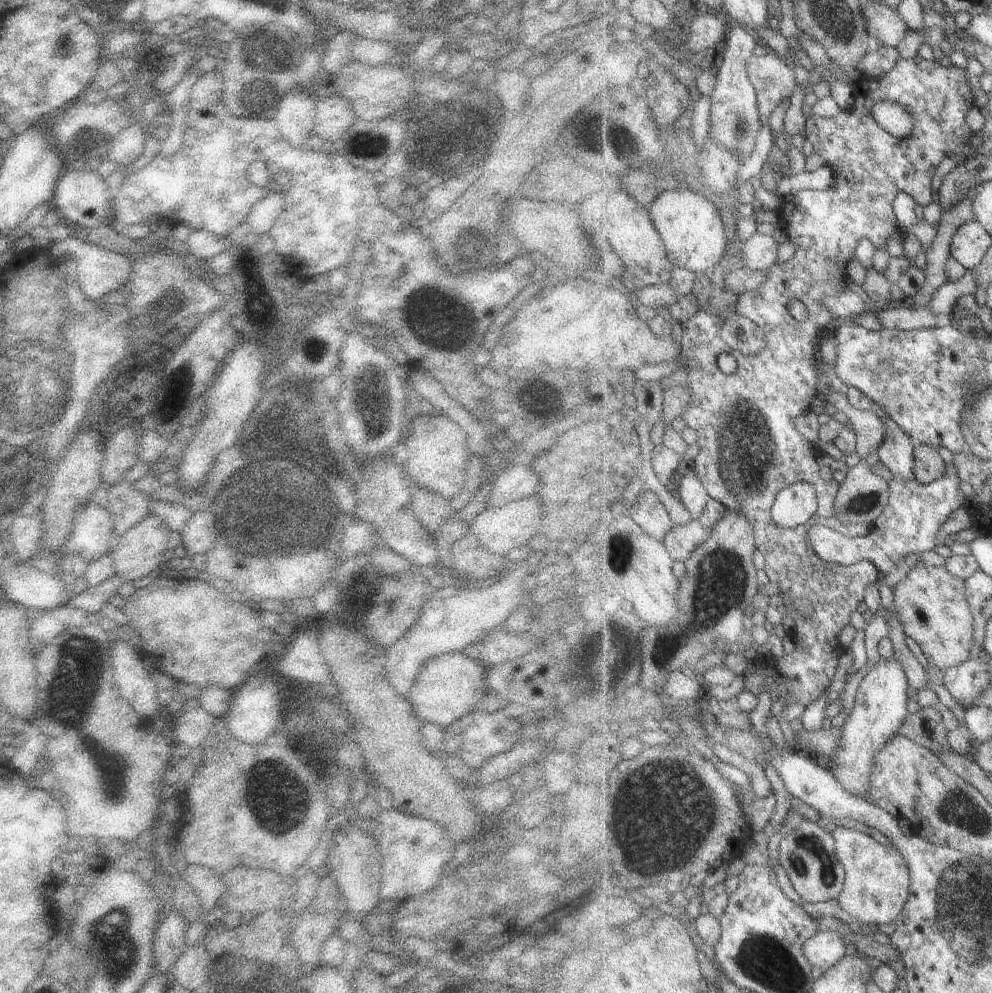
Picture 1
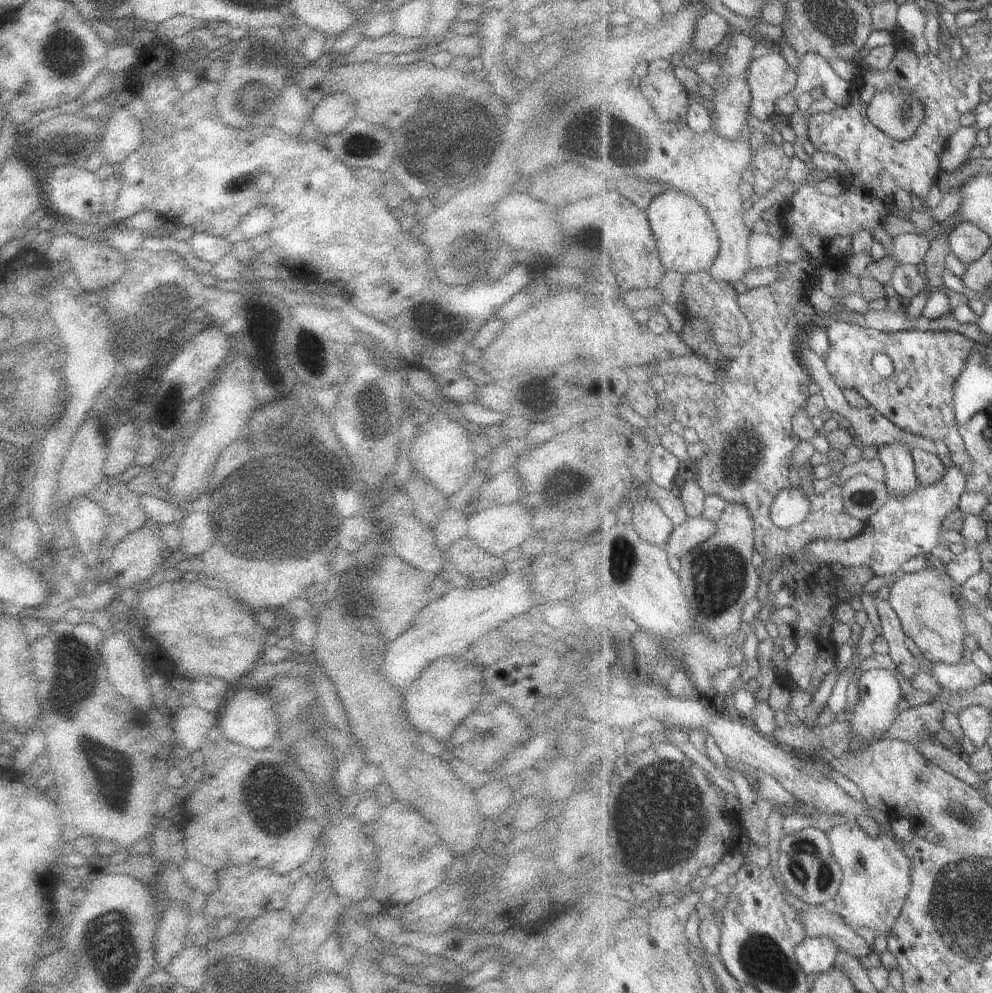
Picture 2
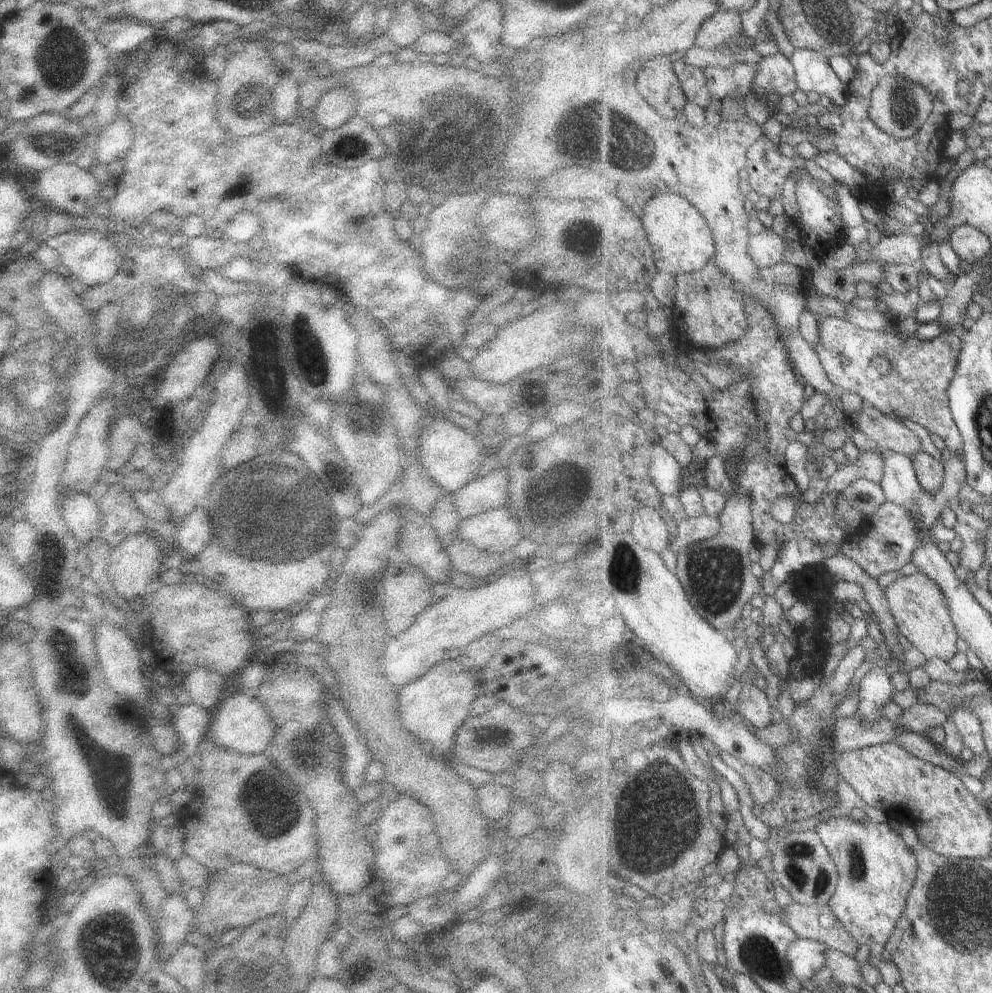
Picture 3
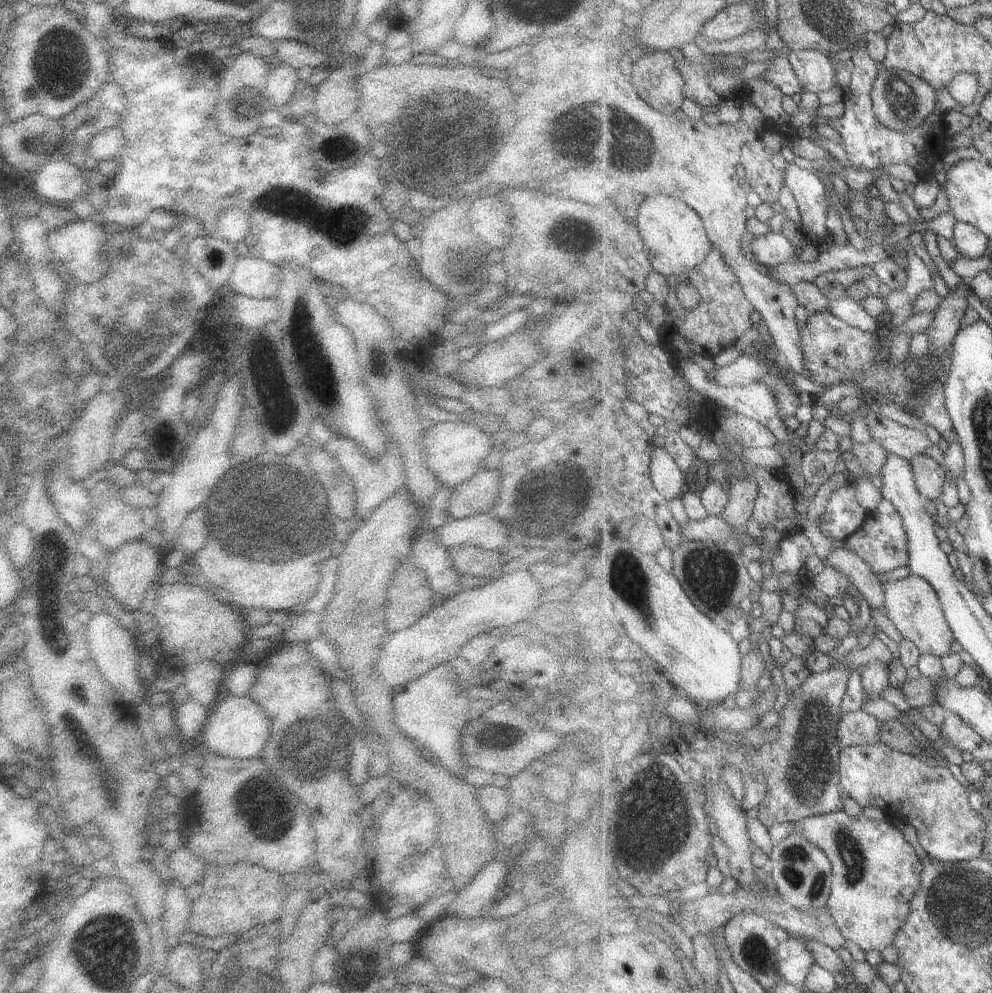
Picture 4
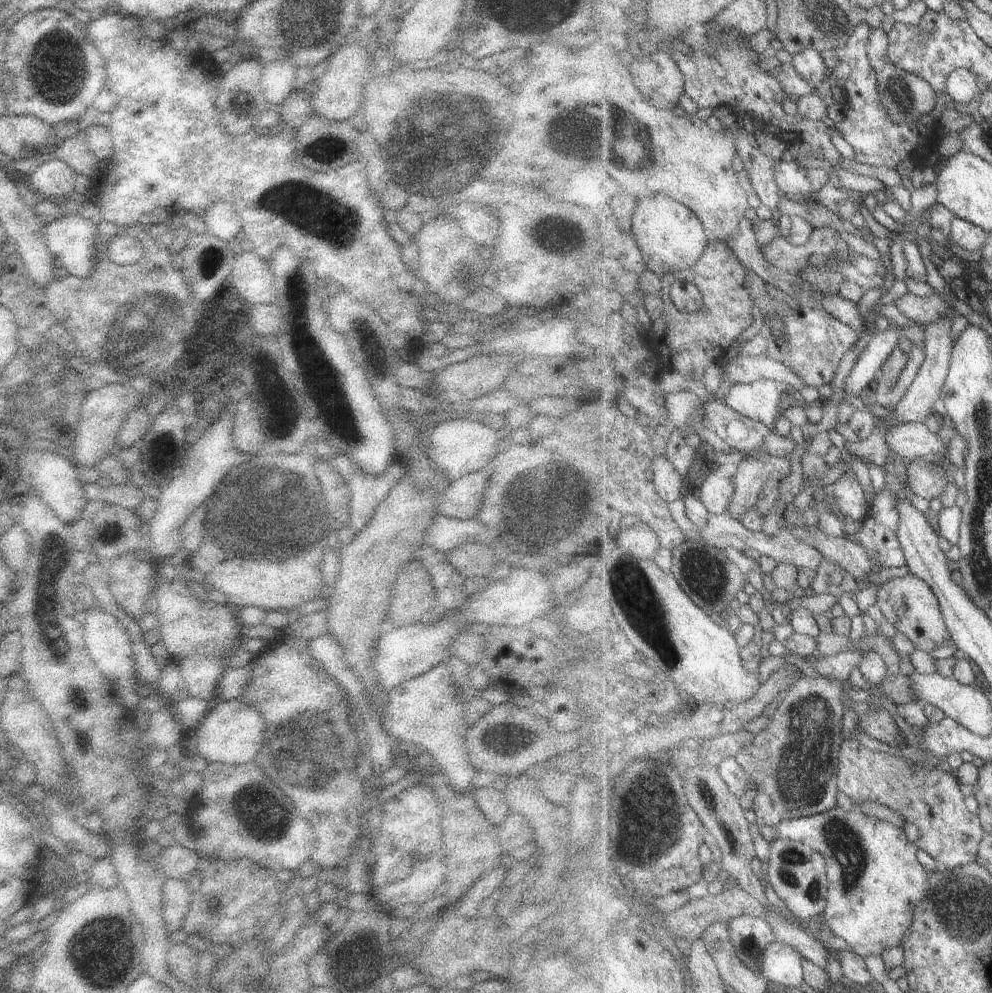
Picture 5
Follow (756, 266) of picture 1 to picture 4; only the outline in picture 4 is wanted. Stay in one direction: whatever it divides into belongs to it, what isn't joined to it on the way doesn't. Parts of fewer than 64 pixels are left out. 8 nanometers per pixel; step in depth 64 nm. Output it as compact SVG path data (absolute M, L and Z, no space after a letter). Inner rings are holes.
M770 232L768 235L752 240L750 246L754 260L769 268L797 261L795 247L781 232Z

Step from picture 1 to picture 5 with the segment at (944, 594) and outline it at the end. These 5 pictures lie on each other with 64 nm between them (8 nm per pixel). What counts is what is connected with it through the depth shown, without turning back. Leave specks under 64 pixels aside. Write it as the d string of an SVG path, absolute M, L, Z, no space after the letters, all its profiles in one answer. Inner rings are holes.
M908 572L904 577L894 577L882 582L876 592L876 604L886 620L913 642L917 649L931 652L938 646L947 646L944 643L951 638L951 634L941 610L940 600L929 583L920 576Z

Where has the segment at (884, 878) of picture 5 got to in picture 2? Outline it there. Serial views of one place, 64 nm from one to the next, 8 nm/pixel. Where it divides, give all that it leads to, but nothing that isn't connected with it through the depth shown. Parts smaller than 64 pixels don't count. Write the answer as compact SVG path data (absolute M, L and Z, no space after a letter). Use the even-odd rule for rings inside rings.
M849 823L833 826L826 833L832 842L833 854L844 872L840 892L831 903L833 910L839 913L854 930L858 927L870 928L875 937L883 934L888 937L893 925L900 917L908 900L909 891L912 889L912 862L903 850L903 842L897 840L892 832L885 833L883 830L879 830L878 838L871 838L859 825Z

